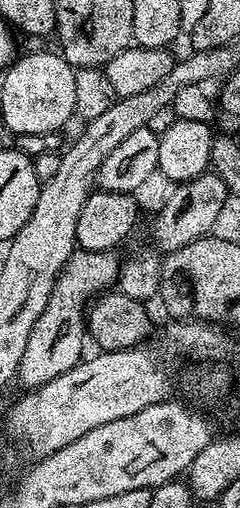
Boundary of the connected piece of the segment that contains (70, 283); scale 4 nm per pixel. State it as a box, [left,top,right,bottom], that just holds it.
[17,250,123,388]

